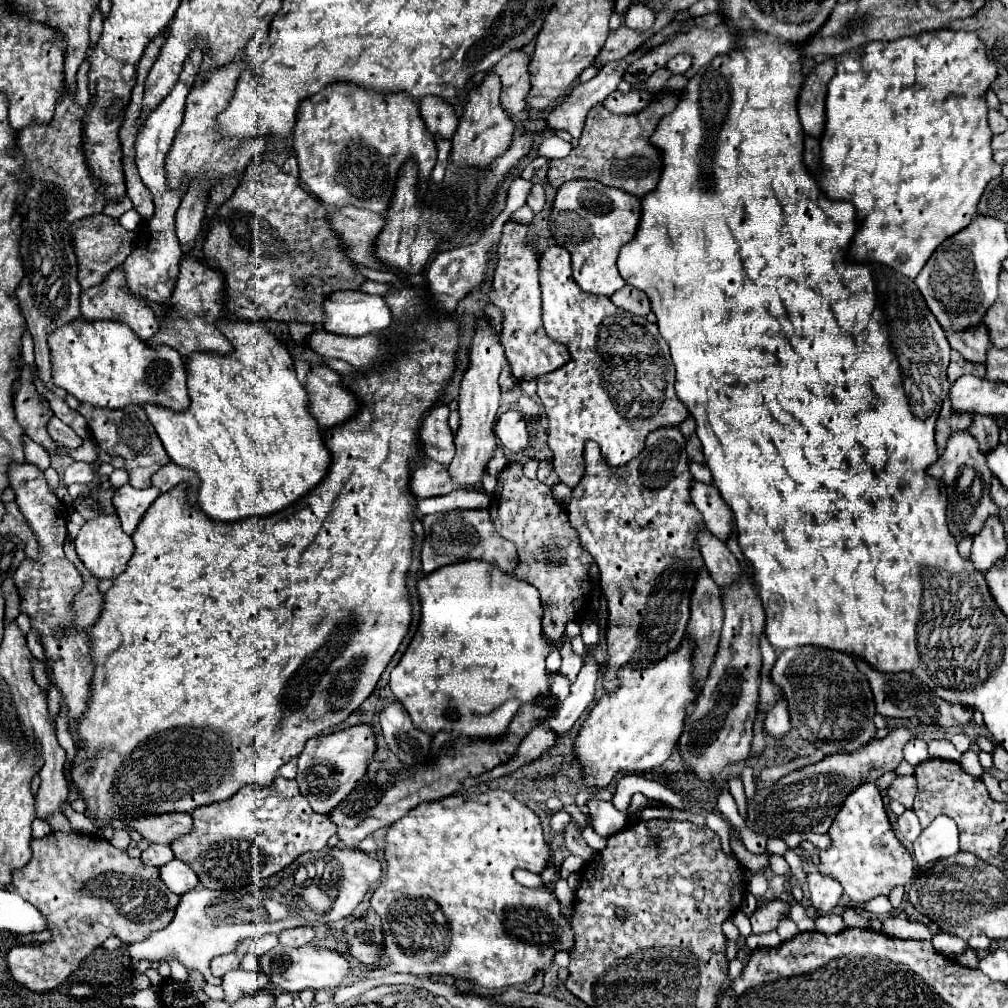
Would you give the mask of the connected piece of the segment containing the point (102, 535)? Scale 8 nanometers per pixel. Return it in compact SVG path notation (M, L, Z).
M113 514L113 516L97 516L97 518L85 522L79 536L75 538L75 550L77 550L77 556L81 558L81 562L85 564L85 568L97 580L113 580L125 572L135 546L133 546L131 536L127 536L121 530L119 518Z

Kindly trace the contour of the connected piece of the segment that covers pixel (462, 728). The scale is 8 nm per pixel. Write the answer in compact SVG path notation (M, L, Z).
M469 560L465 564L451 564L451 566L445 566L433 574L427 574L425 578L421 578L417 582L417 594L419 594L419 602L421 602L421 622L419 622L419 628L417 628L411 644L407 646L403 658L391 672L389 686L395 694L395 698L407 708L415 728L419 728L421 732L427 732L431 736L435 736L437 732L449 732L451 736L465 736L465 738L479 738L479 740L505 738L505 732L507 732L515 712L521 708L521 704L533 704L533 702L539 702L541 698L551 696L549 682L547 682L549 670L545 666L545 660L547 660L547 654L553 652L553 644L545 638L545 634L541 630L543 604L541 604L537 588L525 584L523 580L517 580L513 574L505 574L505 572L493 568L493 564L485 564L481 560Z

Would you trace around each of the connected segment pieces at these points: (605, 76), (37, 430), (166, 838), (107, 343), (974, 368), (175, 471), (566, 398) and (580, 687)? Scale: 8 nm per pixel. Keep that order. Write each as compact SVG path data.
M629 62L607 64L593 80L585 84L575 84L565 102L547 116L547 126L563 130L565 126L573 126L573 138L579 138L587 112L617 90L619 82L623 82L627 66Z
M25 366L25 384L21 384L21 388L15 394L13 400L13 408L15 408L15 418L21 424L21 428L25 430L25 434L35 440L37 444L41 444L49 453L59 452L58 446L47 434L47 412L43 408L43 404L39 402L39 394L33 386L31 380L31 372Z
M147 816L145 820L129 820L131 828L135 828L143 838L149 842L159 844L173 844L181 836L193 832L193 820L191 816Z
M79 320L73 328L61 328L49 336L53 352L53 382L81 404L95 408L121 410L127 406L163 406L173 412L189 408L187 368L173 348L149 348L133 336L133 330L111 320L85 324Z
M957 350L951 352L951 364L947 368L947 376L949 376L949 382L953 384L959 376L963 374L973 374L973 376L979 376L983 378L985 376L985 366L983 364L969 364L969 360L965 360Z
M167 464L165 468L159 468L153 478L151 484L161 490L161 493L169 492L175 488L177 484L187 484L187 500L191 504L195 504L197 498L197 476L193 472L189 472L187 468L177 468L177 464Z
M551 246L541 254L541 292L545 332L551 340L567 346L571 360L555 372L537 378L537 396L541 398L549 420L547 442L553 450L553 470L563 484L573 488L583 476L583 446L587 440L595 440L607 464L619 468L643 452L647 434L659 428L679 426L689 412L675 396L675 368L671 364L669 346L661 338L657 324L649 324L645 318L617 308L607 296L589 294L577 288L571 254L561 246Z
M589 660L589 664L581 668L577 680L571 684L571 694L563 702L559 702L555 710L551 712L549 720L543 722L557 736L565 736L575 726L575 722L581 718L581 714L591 706L593 696L595 696L597 670L599 670L597 664Z

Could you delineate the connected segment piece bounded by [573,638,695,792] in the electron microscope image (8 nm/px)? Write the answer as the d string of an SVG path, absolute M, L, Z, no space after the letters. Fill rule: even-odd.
M683 638L681 646L673 654L669 654L665 660L655 662L653 666L647 666L643 670L623 668L619 672L619 688L611 694L603 694L601 700L593 706L593 710L581 724L575 746L573 746L573 754L581 768L583 784L587 790L595 792L595 790L607 788L619 772L621 776L629 776L629 774L653 770L671 756L677 744L677 738L681 736L687 706L695 700L695 694L693 694L695 680L691 676L691 652L693 652L693 642Z

